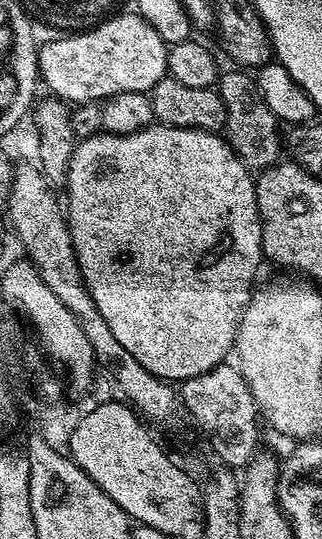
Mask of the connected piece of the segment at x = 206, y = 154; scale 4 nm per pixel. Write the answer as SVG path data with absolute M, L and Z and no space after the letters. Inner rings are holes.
M155 123L148 127L144 127L140 131L132 131L128 135L107 133L103 131L96 135L92 135L91 137L81 138L81 140L74 146L72 159L68 163L68 179L64 186L66 201L70 206L67 207L65 201L66 206L64 209L64 217L69 224L71 239L74 241L75 255L78 260L79 269L82 272L83 283L86 284L87 291L90 292L91 298L95 300L96 308L100 311L100 315L102 315L105 322L108 323L112 335L116 335L116 340L119 341L130 354L132 354L132 359L137 359L139 361L140 367L144 367L144 371L152 371L152 375L156 375L164 382L181 383L192 379L194 376L200 376L204 375L206 372L211 372L213 368L223 364L223 362L231 356L232 350L235 348L238 324L242 318L243 311L246 309L247 303L255 292L256 284L254 285L254 276L258 273L258 264L263 264L264 261L264 254L262 252L262 224L260 223L260 215L258 214L254 183L255 178L252 176L251 170L247 169L246 164L234 154L234 148L226 142L225 136L219 135L218 133L209 133L203 129L172 127L171 125L160 125Z

